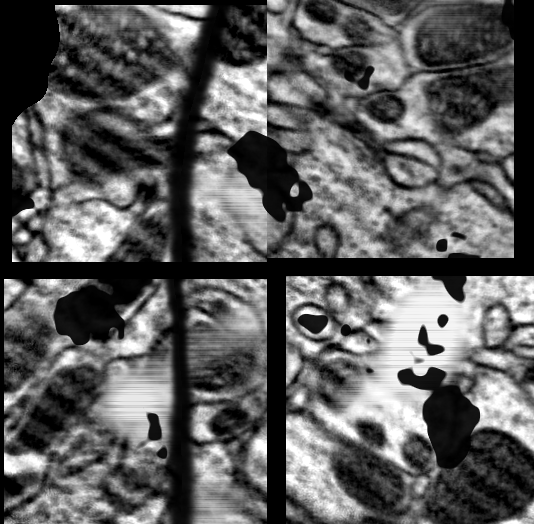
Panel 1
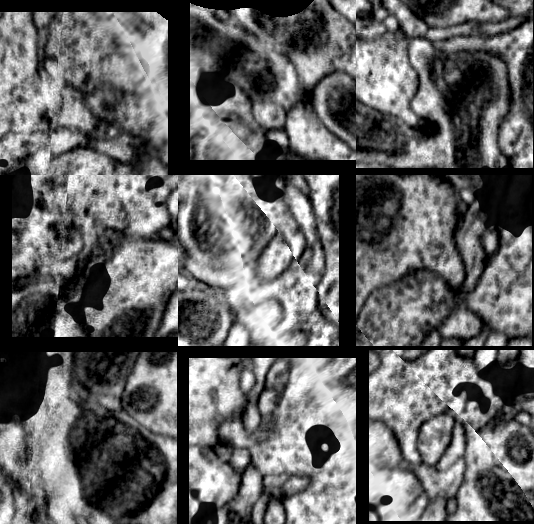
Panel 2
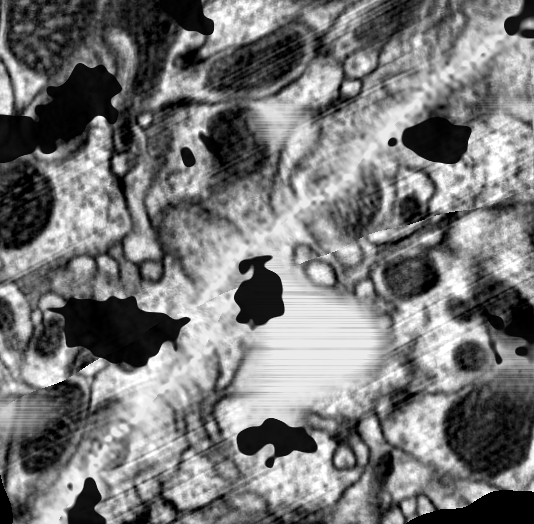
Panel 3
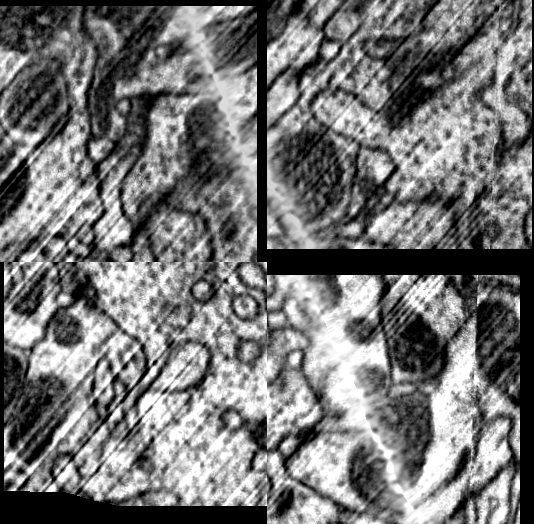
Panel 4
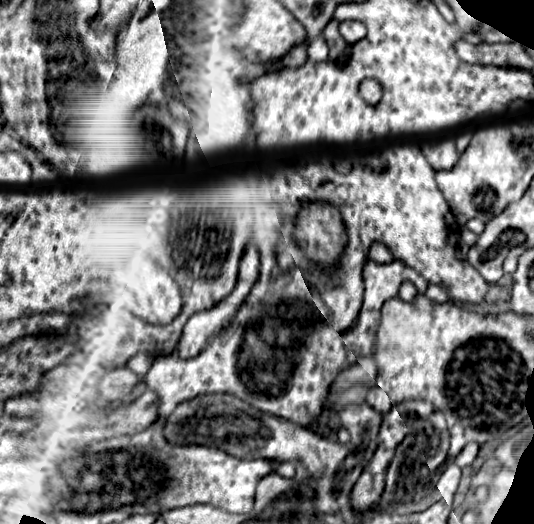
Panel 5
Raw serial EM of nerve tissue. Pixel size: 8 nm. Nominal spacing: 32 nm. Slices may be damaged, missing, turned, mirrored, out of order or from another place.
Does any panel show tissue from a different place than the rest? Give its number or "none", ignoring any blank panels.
none

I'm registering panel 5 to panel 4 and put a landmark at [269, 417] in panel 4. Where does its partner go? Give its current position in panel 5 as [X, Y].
[305, 104]

